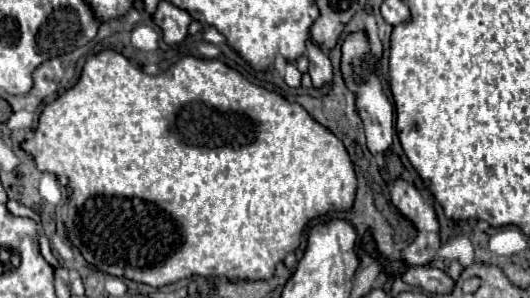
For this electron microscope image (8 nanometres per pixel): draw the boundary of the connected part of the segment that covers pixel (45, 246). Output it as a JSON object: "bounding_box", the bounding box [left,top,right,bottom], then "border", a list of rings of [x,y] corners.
{"bounding_box":[38,235,59,267],"border":[[[42,235],[38,239],[40,252],[43,258],[53,267],[59,266],[59,262],[57,261],[56,257],[52,254],[52,249],[49,243],[49,239],[47,236]]]}

